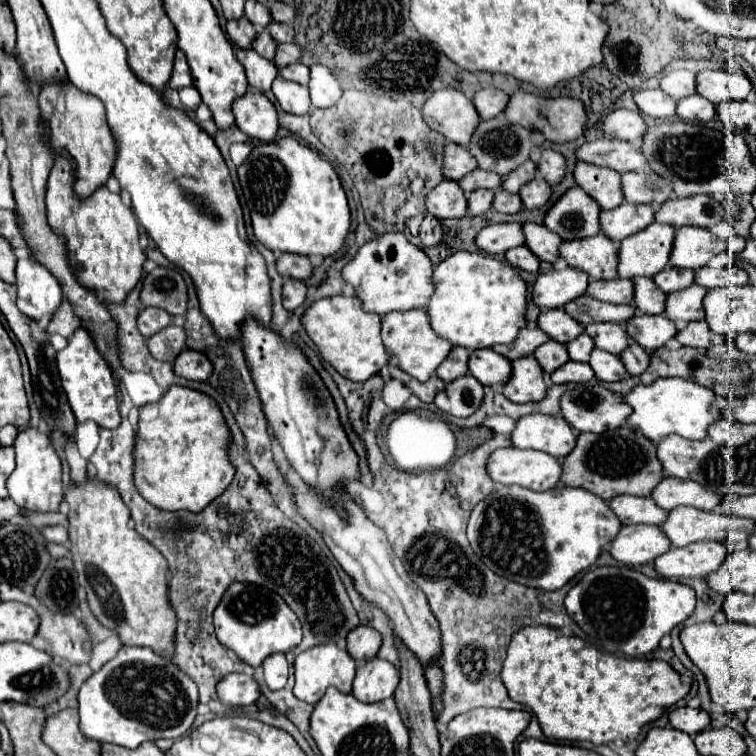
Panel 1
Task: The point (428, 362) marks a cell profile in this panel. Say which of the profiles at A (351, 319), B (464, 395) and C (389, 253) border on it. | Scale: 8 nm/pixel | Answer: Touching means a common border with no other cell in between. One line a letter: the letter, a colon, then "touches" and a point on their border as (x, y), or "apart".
A: touches (382, 340)
B: apart
C: touches (402, 311)

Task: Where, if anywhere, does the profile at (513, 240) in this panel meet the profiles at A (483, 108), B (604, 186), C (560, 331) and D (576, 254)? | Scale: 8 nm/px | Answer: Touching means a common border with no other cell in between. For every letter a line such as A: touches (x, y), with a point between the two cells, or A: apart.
A: apart
B: apart
C: apart
D: apart

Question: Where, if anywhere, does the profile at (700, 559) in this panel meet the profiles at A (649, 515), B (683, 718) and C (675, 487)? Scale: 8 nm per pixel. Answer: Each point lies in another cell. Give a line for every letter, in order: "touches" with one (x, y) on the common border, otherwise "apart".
A: apart
B: apart
C: apart

